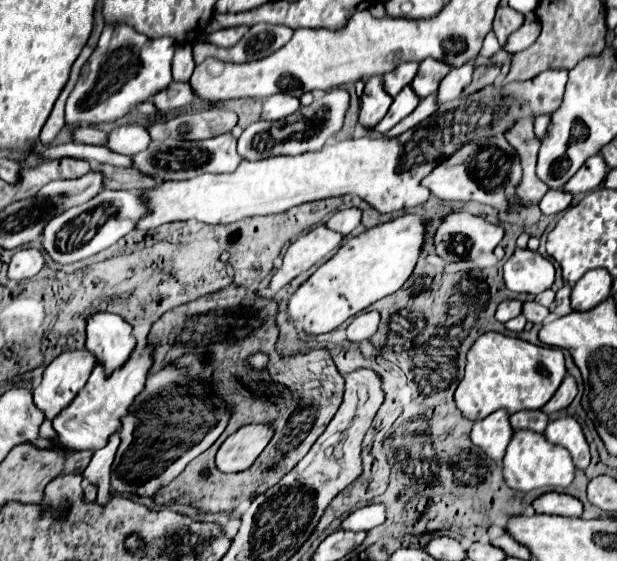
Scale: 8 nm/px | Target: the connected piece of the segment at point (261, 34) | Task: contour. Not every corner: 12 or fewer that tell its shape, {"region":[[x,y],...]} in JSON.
{"region":[[252,25],[234,47],[194,41],[194,61],[246,63],[284,47],[292,29]]}

